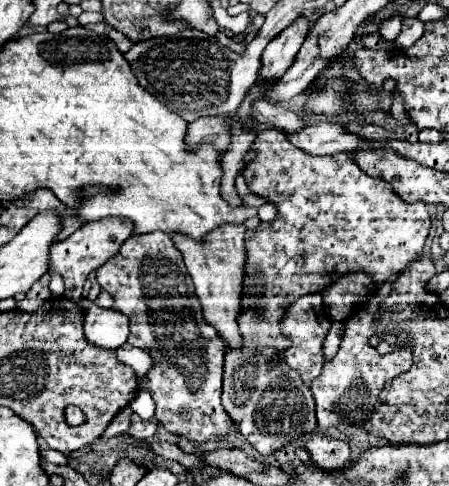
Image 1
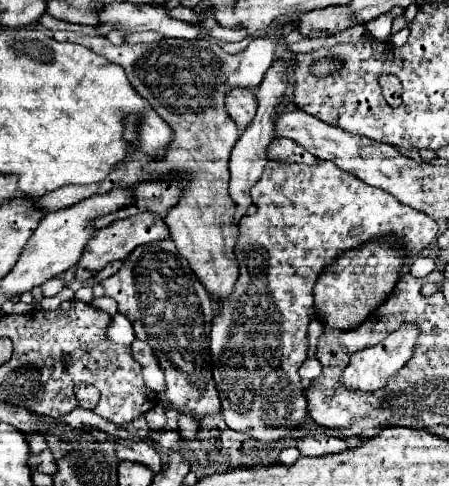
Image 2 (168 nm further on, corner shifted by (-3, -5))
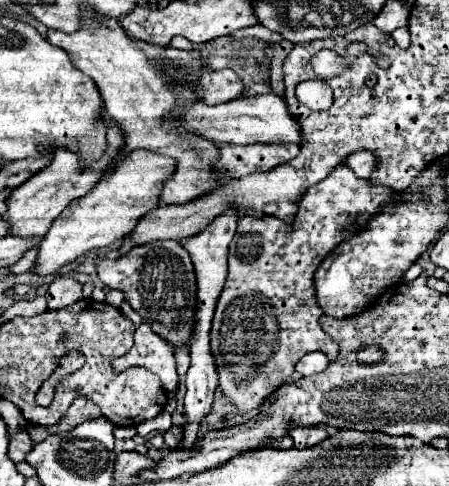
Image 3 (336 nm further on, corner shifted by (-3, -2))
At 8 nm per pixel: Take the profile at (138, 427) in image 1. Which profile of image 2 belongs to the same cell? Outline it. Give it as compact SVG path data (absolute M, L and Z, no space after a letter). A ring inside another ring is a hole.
M156 405L154 409L150 409L146 413L146 417L148 417L148 427L152 431L162 431L164 429L164 425L166 425L166 413L164 413L164 409L160 405Z

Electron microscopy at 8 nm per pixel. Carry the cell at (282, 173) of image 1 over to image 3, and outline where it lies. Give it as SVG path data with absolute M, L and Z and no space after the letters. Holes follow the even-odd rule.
M340 164L332 170L332 174L306 190L306 194L298 202L294 222L282 222L282 218L278 216L240 218L236 236L230 242L228 278L218 298L210 330L212 356L216 360L216 372L220 378L218 388L238 412L262 408L264 402L290 380L298 358L302 358L304 354L320 350L330 360L336 358L336 342L332 342L318 324L322 310L314 296L314 272L326 258L326 254L330 254L340 242L352 238L354 234L360 234L372 220L372 214L378 214L386 204L396 202L402 202L398 190L388 186L376 186L370 180L356 178L352 170L348 170L348 166Z

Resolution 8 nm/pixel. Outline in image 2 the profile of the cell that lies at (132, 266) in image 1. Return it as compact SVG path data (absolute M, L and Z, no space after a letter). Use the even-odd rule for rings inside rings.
M162 239L140 245L122 261L118 273L102 281L102 287L108 297L116 299L118 311L130 319L136 337L146 341L160 361L168 389L158 393L158 403L168 401L180 413L192 413L198 419L220 413L208 349L214 305L188 261L180 257L174 241Z

